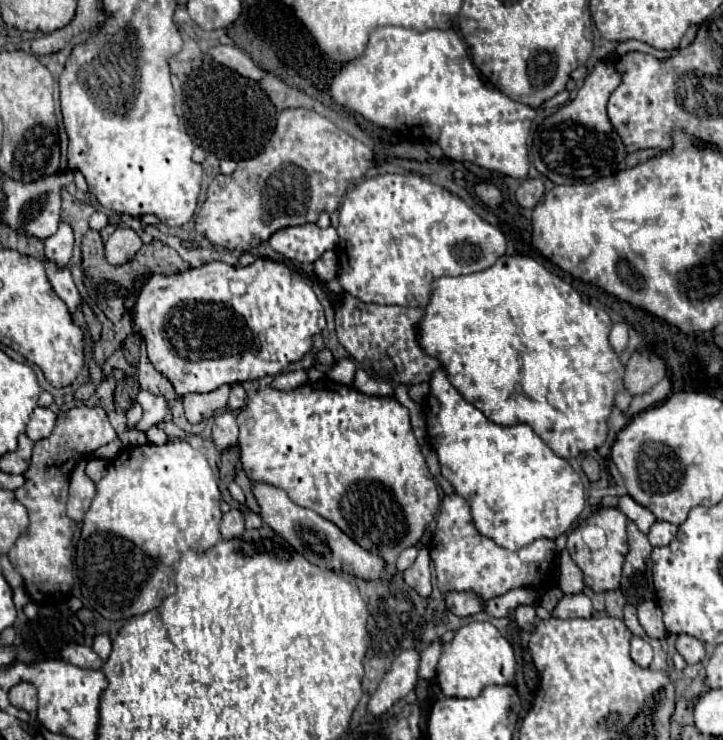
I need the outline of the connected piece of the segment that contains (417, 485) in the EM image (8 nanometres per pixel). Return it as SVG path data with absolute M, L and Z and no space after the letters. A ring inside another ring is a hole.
M306 383L294 391L278 391L274 387L266 387L266 389L260 389L252 399L248 399L248 405L238 413L238 423L240 423L238 443L240 443L240 451L242 451L242 467L244 467L250 483L268 483L268 485L284 489L296 505L308 507L308 509L316 511L318 515L322 515L324 519L336 523L350 539L360 543L364 549L378 553L390 567L396 563L402 549L412 547L420 541L426 525L434 519L434 515L440 507L438 487L434 483L434 477L428 471L428 465L422 457L420 447L416 443L416 437L414 437L414 431L410 425L410 417L408 417L408 409L402 407L394 397L372 397L372 395L360 393L354 387L336 385L336 383L334 383L334 391L332 389L316 389L310 383Z

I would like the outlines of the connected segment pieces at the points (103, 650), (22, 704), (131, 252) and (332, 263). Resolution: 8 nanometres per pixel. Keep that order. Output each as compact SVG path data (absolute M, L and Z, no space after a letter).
M96 635L92 649L98 653L98 657L100 657L102 661L106 661L108 655L110 655L110 651L112 651L112 643L110 643L108 635Z
M20 683L10 689L10 703L16 709L34 713L36 711L36 687L32 683Z
M116 229L106 241L106 259L110 265L122 265L132 261L138 249L142 247L140 237L132 229Z
M326 251L326 253L314 263L314 267L316 267L316 275L318 275L320 281L330 281L330 279L334 279L336 273L338 273L338 257L336 257L336 253L334 253L334 251Z

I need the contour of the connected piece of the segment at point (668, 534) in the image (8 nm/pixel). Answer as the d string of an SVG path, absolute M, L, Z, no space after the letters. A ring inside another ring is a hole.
M656 521L648 533L648 541L652 547L664 547L676 537L676 531L678 531L676 525L666 521Z

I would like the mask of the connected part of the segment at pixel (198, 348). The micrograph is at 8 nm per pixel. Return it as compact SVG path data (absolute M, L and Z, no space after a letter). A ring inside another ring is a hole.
M256 259L242 269L226 263L206 263L170 277L152 275L134 307L134 329L146 341L148 359L168 377L180 397L186 393L210 393L224 383L232 385L262 379L264 375L278 375L290 363L310 353L312 337L324 327L324 309L312 287L304 279L292 277L292 271L284 263L272 259Z

